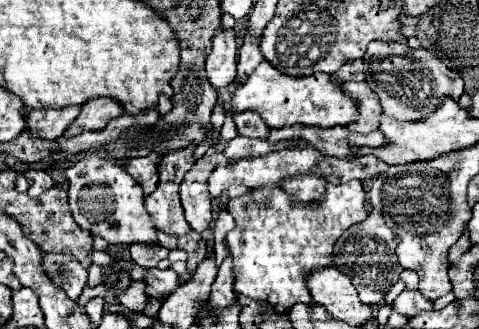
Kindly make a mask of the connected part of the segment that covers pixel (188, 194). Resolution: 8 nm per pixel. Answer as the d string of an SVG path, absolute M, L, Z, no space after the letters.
M211 146L203 158L199 158L193 168L184 177L183 184L179 186L180 200L183 200L183 210L189 226L195 232L203 232L209 228L213 220L213 204L211 194L207 189L207 178L219 164L231 164L233 160L227 160L223 152L219 152L215 146Z

